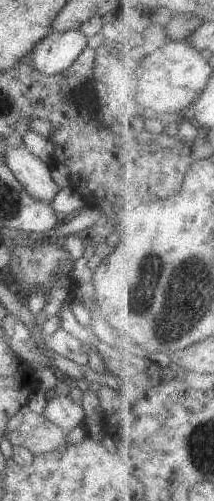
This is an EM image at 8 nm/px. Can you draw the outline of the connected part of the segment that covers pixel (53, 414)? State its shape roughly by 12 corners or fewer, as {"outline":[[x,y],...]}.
{"outline":[[50,395],[43,416],[65,432],[84,425],[84,408]]}

